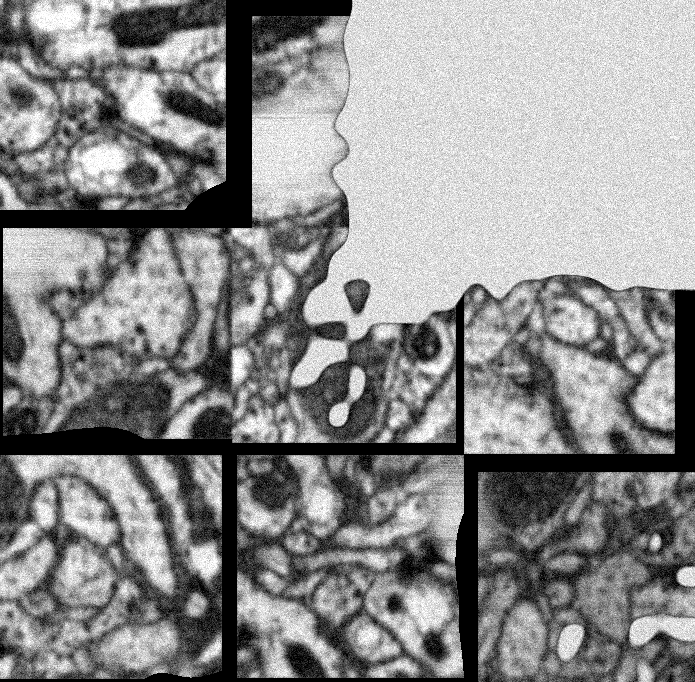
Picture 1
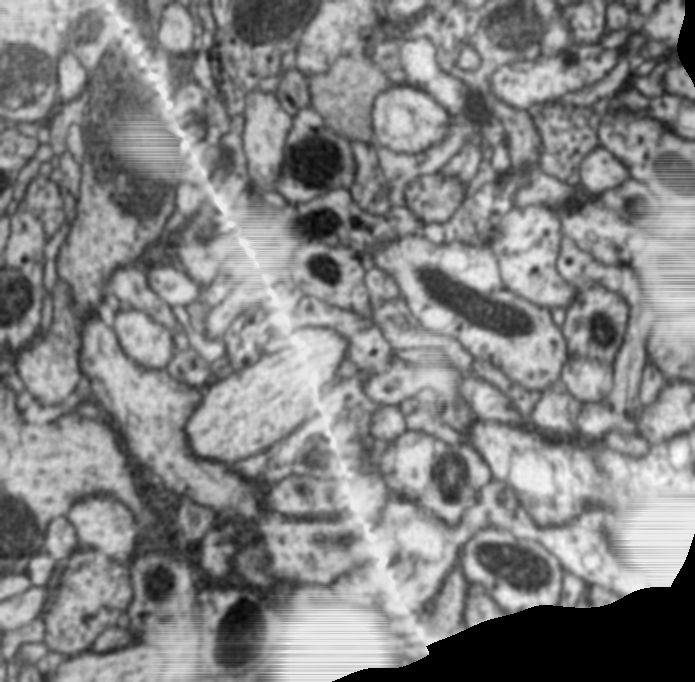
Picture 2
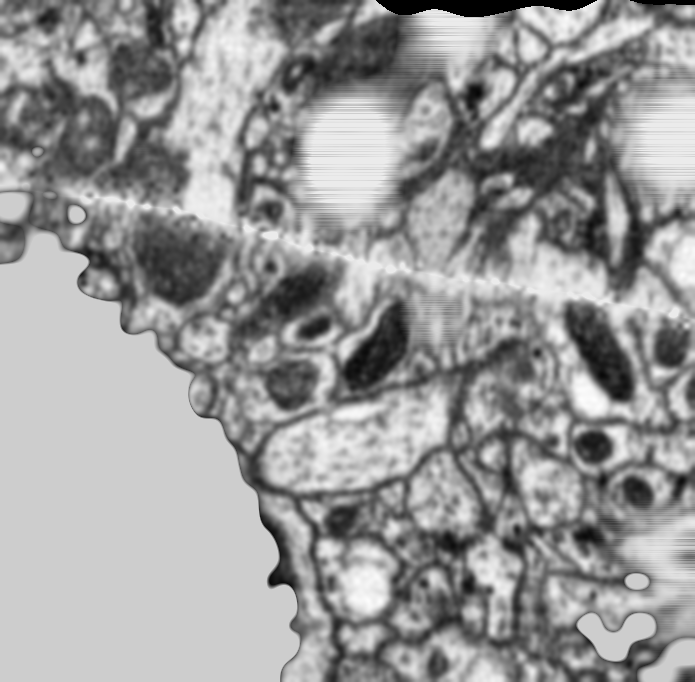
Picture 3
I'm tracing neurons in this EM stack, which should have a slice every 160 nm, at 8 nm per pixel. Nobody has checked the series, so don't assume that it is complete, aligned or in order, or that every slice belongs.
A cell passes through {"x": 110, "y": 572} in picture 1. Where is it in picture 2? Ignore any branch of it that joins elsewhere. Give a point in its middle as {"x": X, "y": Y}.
{"x": 93, "y": 598}

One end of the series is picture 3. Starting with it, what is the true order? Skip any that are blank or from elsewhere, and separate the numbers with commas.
3, 1, 2

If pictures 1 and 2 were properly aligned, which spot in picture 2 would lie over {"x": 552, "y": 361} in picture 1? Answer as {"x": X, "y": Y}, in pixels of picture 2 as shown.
{"x": 135, "y": 393}

